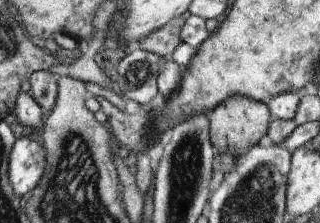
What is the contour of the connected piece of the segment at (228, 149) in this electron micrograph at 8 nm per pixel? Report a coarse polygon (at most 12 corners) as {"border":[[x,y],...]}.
{"border":[[232,96],[208,113],[216,153],[244,153],[267,134],[267,104]]}

